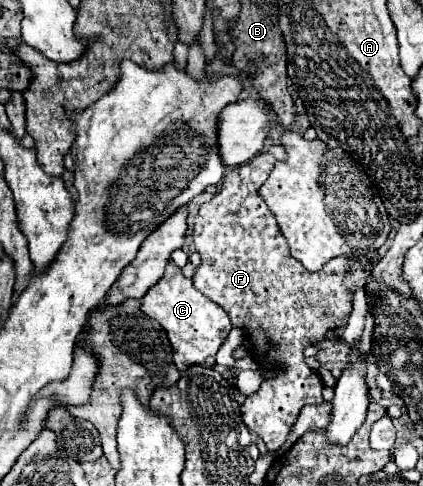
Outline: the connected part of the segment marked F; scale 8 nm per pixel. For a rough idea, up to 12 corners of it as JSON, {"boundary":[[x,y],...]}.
{"boundary":[[229,168],[193,228],[195,288],[277,378],[241,404],[271,452],[323,402],[303,350],[343,326],[347,258],[309,272]]}

